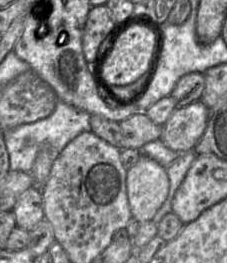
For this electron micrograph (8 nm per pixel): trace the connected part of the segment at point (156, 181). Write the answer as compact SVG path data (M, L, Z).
M141 153L136 164L127 170L126 191L132 217L139 222L151 221L169 192L169 178L166 168Z

